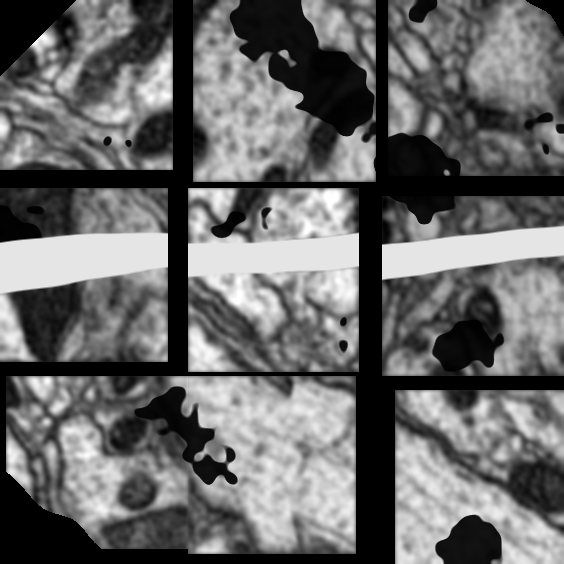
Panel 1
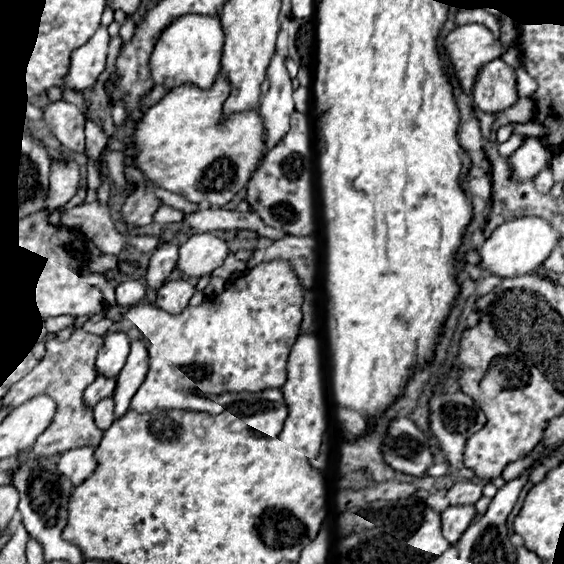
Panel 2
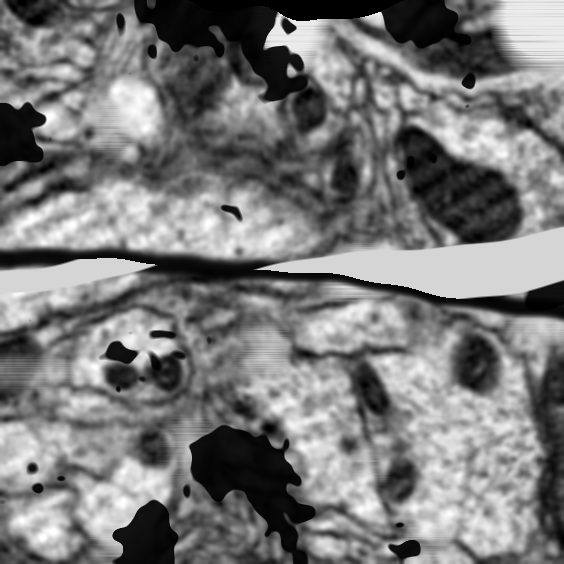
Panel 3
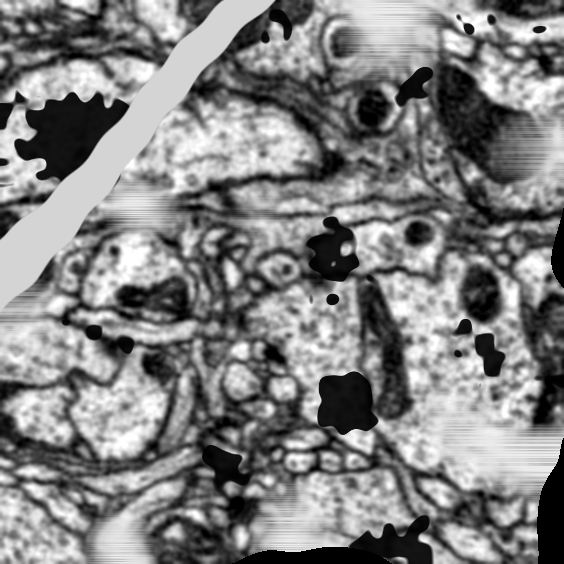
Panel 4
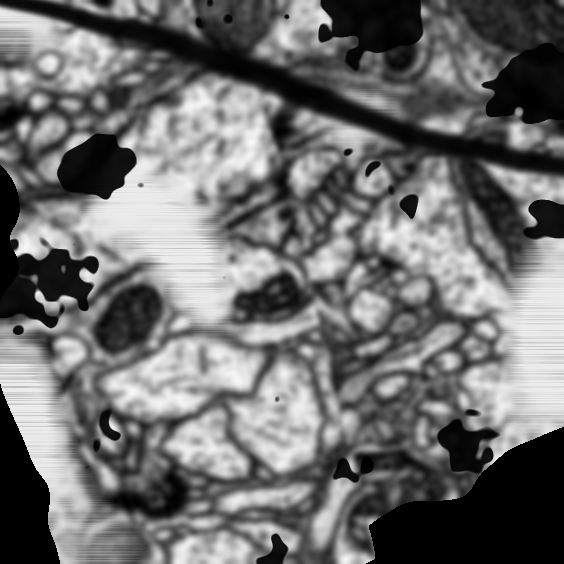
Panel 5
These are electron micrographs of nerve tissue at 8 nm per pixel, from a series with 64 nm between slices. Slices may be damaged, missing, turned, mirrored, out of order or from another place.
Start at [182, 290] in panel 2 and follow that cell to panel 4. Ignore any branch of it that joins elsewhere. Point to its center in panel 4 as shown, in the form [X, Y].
[284, 389]

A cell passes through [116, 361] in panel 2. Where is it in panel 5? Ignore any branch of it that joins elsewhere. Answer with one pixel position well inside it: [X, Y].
[450, 362]

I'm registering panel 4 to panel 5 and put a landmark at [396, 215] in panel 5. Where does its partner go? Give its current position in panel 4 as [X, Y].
[295, 314]

